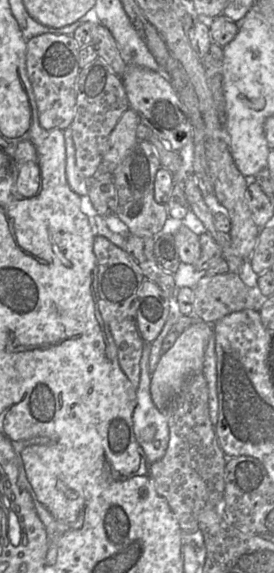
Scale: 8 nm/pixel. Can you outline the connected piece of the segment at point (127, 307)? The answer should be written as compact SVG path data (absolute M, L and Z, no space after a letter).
M94 237L93 254L97 262L94 313L102 317L104 326L110 331L119 366L136 392L141 378L141 358L144 347L144 341L136 323L136 312L139 291L146 278L138 264L126 251L115 246L105 237Z

